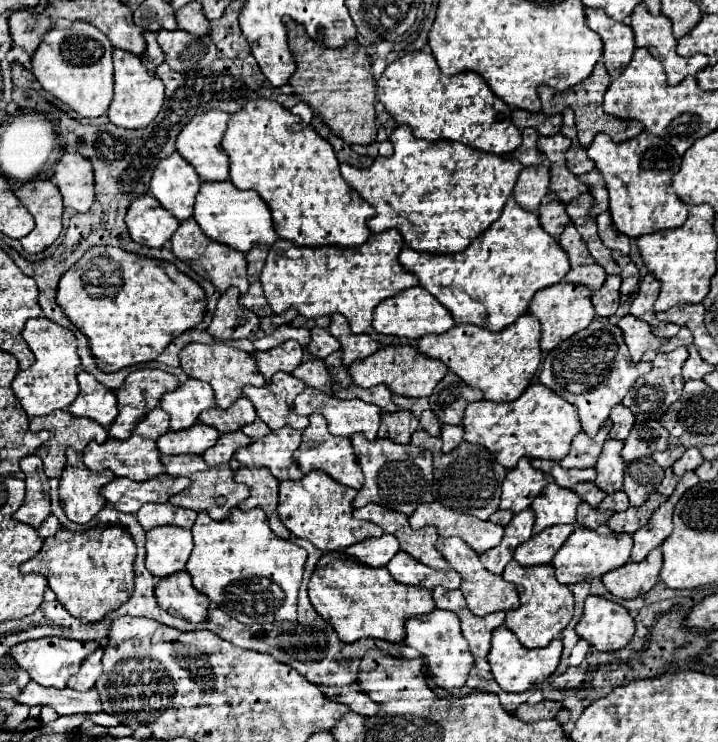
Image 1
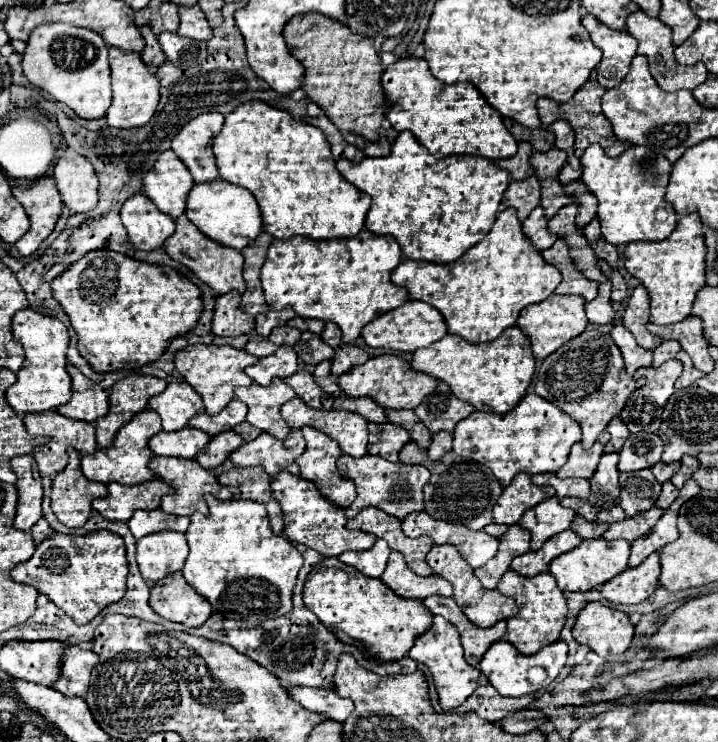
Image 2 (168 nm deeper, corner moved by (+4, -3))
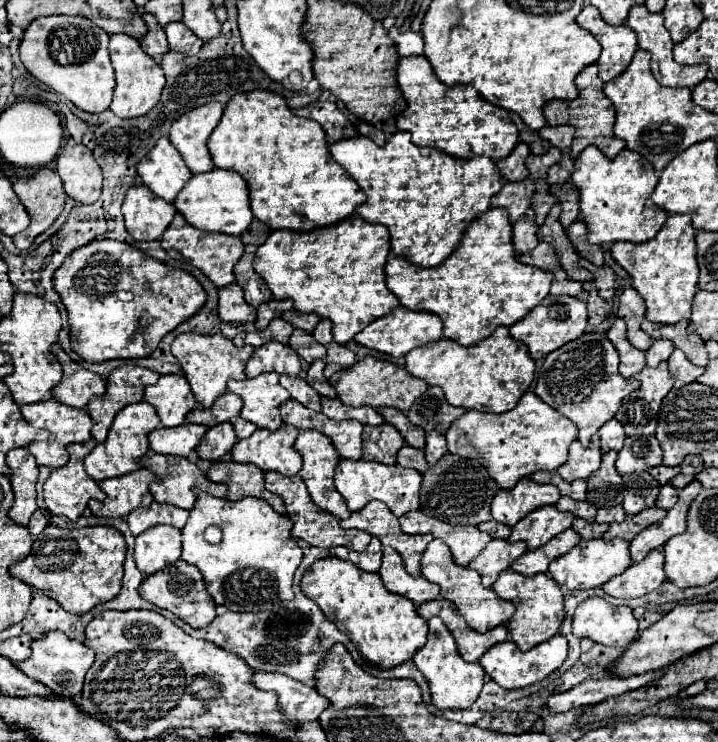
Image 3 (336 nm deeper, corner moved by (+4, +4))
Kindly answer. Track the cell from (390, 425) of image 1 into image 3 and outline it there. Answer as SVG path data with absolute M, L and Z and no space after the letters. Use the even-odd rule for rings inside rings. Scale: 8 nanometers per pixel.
M384 423L378 427L364 427L364 459L366 461L380 461L380 463L396 463L396 453L404 445L404 437L398 433L398 429L392 429L392 425Z

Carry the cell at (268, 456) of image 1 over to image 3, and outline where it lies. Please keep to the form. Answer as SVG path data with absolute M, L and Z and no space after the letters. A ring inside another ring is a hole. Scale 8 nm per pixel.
M282 425L278 431L256 429L248 439L242 439L232 449L236 463L254 463L262 471L280 471L282 475L296 475L302 465L302 455L294 449L298 429Z

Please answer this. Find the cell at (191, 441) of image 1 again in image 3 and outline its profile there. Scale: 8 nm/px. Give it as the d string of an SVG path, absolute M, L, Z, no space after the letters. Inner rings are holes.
M182 423L178 427L160 427L160 429L154 429L148 435L148 441L150 441L150 447L156 453L188 457L190 451L200 443L200 439L204 437L204 433L206 433L204 425Z

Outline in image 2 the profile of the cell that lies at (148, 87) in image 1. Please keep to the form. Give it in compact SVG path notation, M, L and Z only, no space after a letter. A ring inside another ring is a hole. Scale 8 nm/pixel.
M110 48L110 68L112 68L112 106L106 112L108 126L114 128L138 128L144 126L156 112L160 100L160 82L140 60L138 52L126 52L120 48Z

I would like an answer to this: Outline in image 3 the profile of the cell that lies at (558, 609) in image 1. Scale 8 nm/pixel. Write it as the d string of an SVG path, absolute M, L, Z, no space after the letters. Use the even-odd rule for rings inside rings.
M508 569L508 571L500 573L500 577L492 585L492 589L502 599L512 601L516 607L516 613L508 621L508 631L512 635L512 641L522 651L528 651L534 645L548 641L550 637L554 637L560 631L560 625L564 621L564 595L562 595L560 585L548 573L538 573L538 575L526 577L526 575L520 575L520 573Z

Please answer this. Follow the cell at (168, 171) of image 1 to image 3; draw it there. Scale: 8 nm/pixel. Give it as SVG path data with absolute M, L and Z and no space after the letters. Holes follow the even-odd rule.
M160 137L154 149L140 161L138 175L152 193L168 203L176 199L176 195L192 177L190 169L168 137Z

